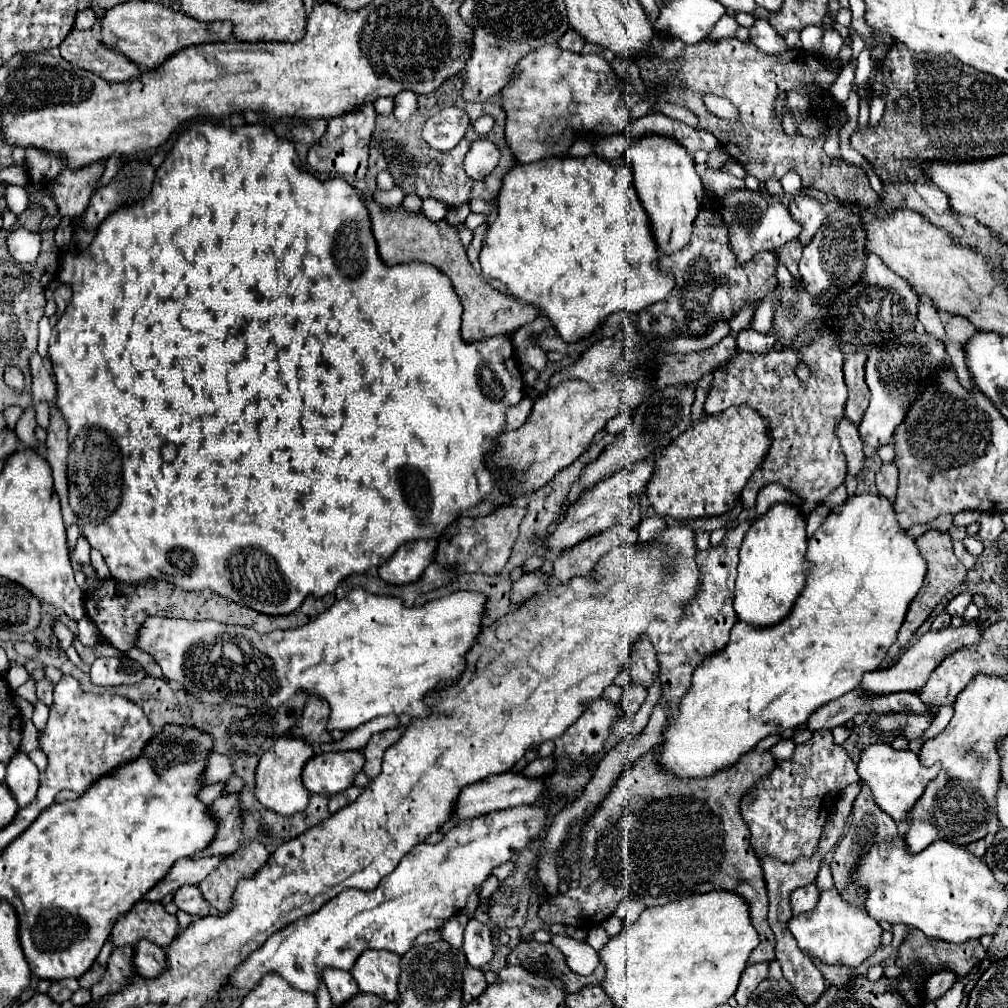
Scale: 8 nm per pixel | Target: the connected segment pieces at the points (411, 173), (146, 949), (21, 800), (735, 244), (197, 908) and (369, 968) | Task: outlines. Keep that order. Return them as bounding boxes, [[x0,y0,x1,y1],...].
[[354,92,514,206],[132,938,166,978],[6,752,40,806],[722,190,802,262],[174,886,216,916],[350,950,400,1002]]

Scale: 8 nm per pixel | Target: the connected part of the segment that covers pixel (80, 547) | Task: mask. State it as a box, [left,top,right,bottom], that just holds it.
[70,536,92,568]

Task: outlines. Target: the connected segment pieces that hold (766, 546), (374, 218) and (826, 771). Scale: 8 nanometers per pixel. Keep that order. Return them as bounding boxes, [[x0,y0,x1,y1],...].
[[734,504,808,626],[364,200,538,344],[740,730,858,862]]

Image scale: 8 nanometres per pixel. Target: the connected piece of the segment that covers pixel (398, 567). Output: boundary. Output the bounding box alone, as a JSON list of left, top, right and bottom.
[380,542,436,584]

